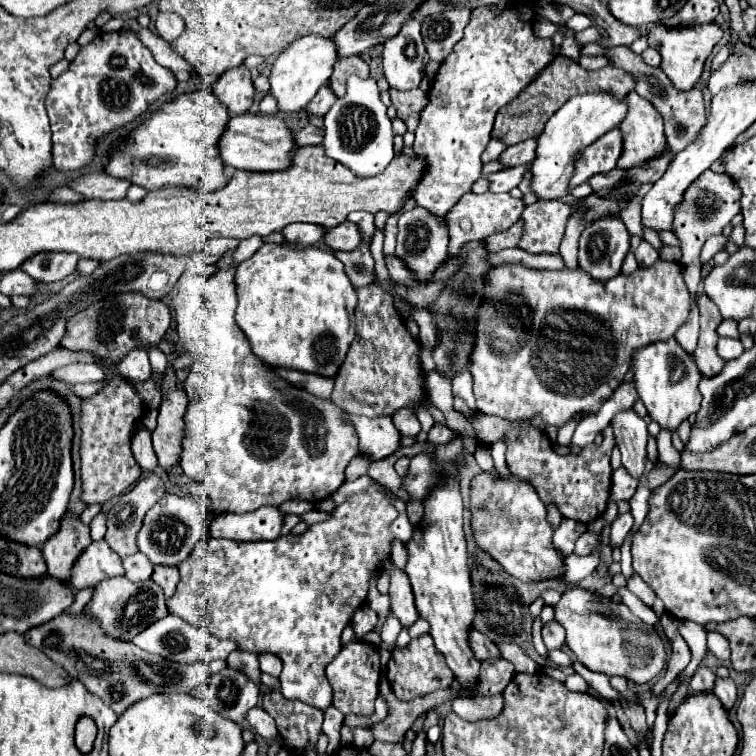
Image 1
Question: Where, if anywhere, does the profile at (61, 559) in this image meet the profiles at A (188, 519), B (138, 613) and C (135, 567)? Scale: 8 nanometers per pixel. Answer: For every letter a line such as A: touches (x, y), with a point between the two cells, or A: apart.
A: apart
B: apart
C: apart

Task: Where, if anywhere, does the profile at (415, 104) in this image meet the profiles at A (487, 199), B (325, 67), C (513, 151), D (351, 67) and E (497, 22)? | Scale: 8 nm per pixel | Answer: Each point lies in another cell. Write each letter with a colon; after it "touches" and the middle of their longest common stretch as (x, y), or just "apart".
A: apart
B: apart
C: apart
D: apart
E: touches (426, 104)

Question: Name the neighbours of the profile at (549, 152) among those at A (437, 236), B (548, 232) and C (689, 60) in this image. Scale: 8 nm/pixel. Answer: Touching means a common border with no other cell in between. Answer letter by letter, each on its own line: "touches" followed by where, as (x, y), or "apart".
A: apart
B: touches (549, 199)
C: apart

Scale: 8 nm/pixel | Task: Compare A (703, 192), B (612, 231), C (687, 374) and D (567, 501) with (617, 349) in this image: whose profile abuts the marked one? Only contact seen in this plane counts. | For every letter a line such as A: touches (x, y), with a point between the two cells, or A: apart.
A: touches (682, 273)
B: touches (596, 278)
C: touches (644, 346)
D: touches (497, 416)

